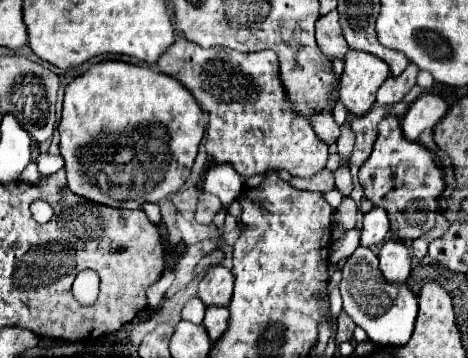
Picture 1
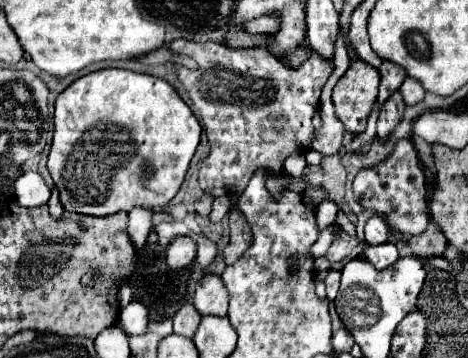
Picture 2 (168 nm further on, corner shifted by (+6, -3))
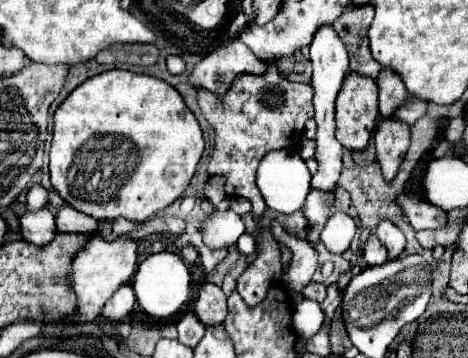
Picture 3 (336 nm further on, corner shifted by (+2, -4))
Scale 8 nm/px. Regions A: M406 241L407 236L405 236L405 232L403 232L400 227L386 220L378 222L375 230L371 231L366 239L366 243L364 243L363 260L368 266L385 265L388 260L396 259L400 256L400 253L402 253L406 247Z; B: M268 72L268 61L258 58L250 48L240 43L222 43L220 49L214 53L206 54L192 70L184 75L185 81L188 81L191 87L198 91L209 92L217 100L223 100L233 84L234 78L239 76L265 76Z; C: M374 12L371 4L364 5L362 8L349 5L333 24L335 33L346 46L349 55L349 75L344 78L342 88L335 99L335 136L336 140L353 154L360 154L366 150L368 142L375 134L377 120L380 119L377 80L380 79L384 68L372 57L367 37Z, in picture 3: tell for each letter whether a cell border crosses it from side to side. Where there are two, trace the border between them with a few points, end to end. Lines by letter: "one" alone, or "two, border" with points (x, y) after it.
A: two, border (375, 231), (375, 235), (386, 250), (389, 259)
B: one
C: two, border (349, 72), (354, 71), (369, 76), (376, 82)

